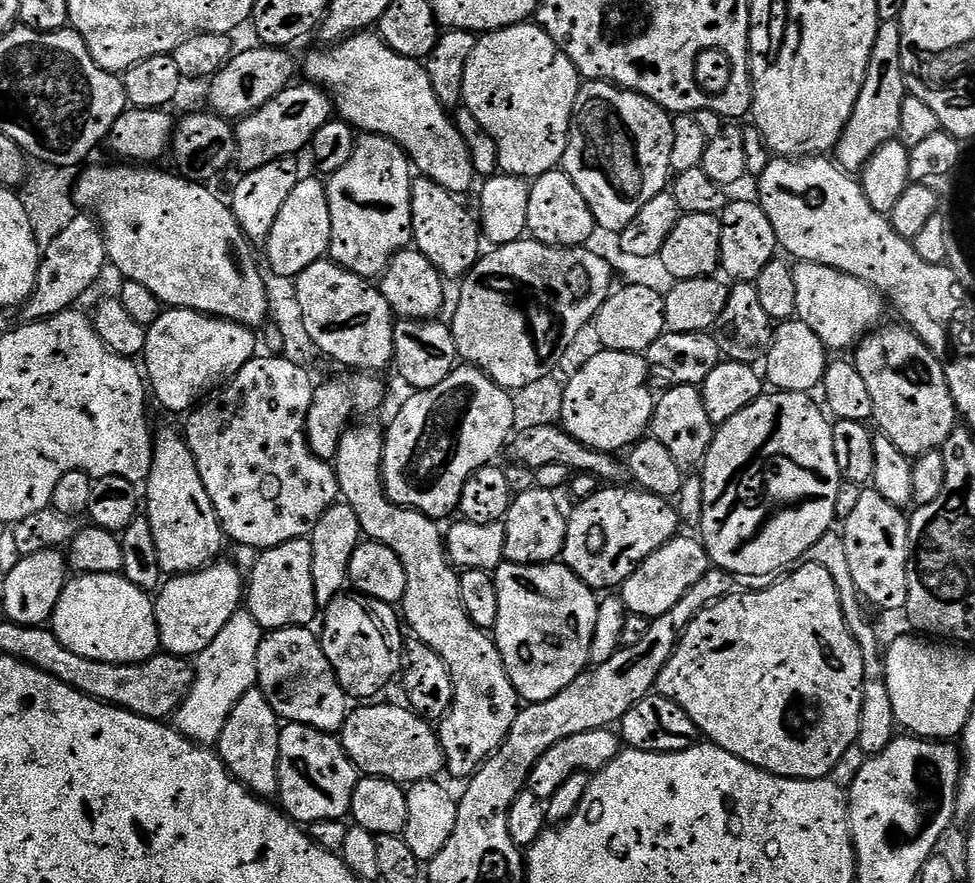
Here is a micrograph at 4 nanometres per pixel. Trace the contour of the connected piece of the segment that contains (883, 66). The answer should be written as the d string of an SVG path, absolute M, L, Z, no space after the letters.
M885 20L874 38L874 50L870 50L870 62L866 66L866 78L858 94L858 102L850 114L850 120L840 135L834 149L835 163L849 174L859 174L874 158L874 154L886 142L897 139L898 118L902 115L902 102L906 95L902 74L902 50L900 49L900 21Z

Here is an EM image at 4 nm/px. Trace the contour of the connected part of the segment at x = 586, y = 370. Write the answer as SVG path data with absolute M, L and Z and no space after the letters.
M608 349L596 352L570 380L567 379L560 424L576 441L616 454L629 449L647 433L655 408L655 395L650 392L648 363L641 353Z

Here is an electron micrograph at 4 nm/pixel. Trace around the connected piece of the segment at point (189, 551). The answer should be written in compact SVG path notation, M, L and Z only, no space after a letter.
M164 428L155 433L154 443L152 446L152 465L150 466L150 474L146 481L146 489L148 488L148 496L146 492L146 515L150 522L150 530L154 534L154 546L158 550L158 566L161 573L167 574L169 577L181 576L187 572L197 572L199 568L206 568L209 564L217 559L216 556L220 552L220 547L226 544L226 537L220 523L218 522L218 514L214 514L214 502L210 502L210 494L206 494L206 486L202 486L202 474L198 474L198 466L194 462L194 454L188 449L188 442L184 439L179 431L176 432L172 428Z

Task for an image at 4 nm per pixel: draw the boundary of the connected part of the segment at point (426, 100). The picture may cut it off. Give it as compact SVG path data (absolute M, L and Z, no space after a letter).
M375 31L357 32L331 46L324 46L321 52L312 52L302 60L302 72L305 72L311 83L321 87L334 101L339 119L364 134L390 138L408 156L415 171L421 176L438 182L446 191L461 194L474 181L470 154L462 134L456 129L455 119L449 109L444 108L430 86L428 71L419 60L411 60L393 50Z

